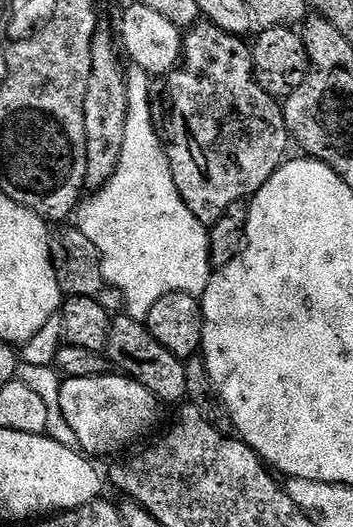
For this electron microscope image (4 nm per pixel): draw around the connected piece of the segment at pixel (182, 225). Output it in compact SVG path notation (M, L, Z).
M130 66L125 73L127 87L127 125L123 129L123 149L115 173L93 195L80 204L75 215L76 226L95 245L101 259L101 272L107 282L119 289L125 298L124 314L144 320L151 313L151 305L167 293L187 293L202 296L209 284L209 276L215 268L209 264L209 227L187 209L179 189L175 189L175 177L171 177L171 165L167 161L165 145L157 135L153 124L153 101L149 91L151 77L141 67Z

